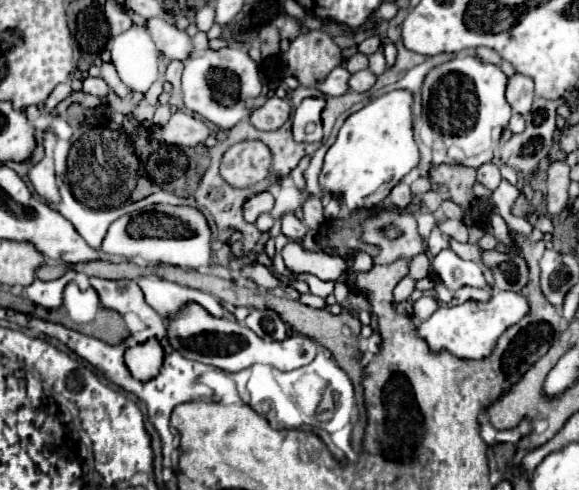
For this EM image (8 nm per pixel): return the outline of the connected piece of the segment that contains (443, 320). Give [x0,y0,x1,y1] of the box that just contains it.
[418,291,528,359]

